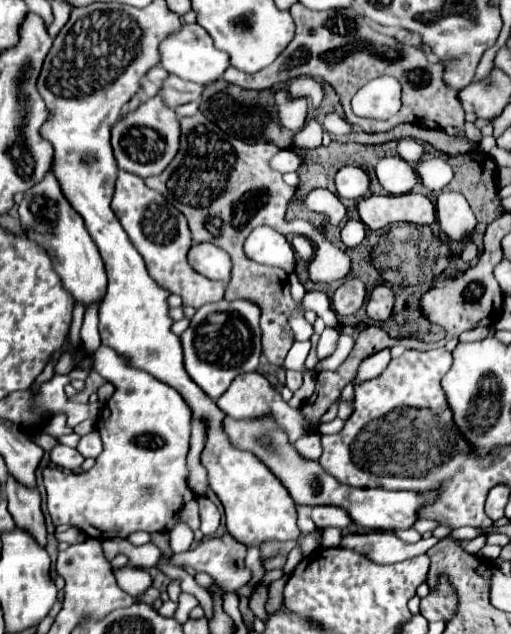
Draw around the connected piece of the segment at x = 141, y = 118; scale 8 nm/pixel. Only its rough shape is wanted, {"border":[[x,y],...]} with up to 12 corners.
{"border":[[156,95],[112,127],[122,171],[158,175],[178,151],[176,113]]}

